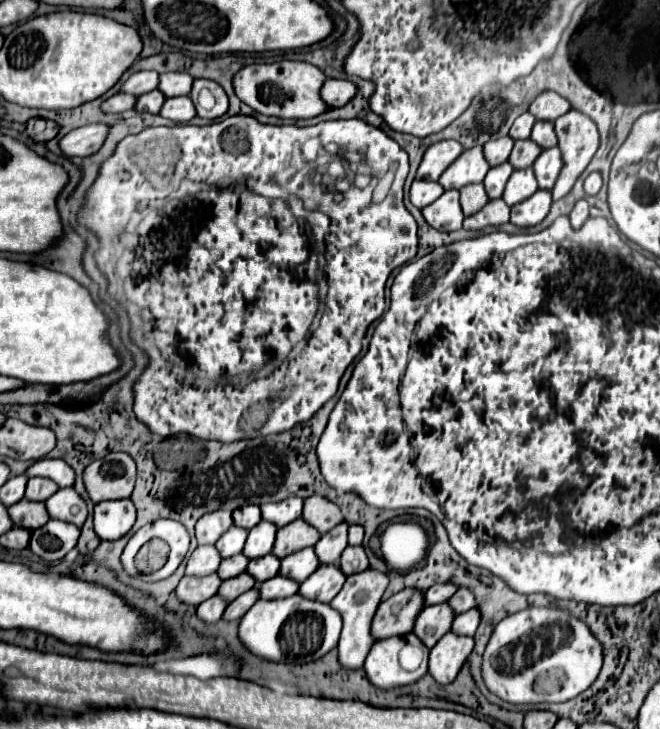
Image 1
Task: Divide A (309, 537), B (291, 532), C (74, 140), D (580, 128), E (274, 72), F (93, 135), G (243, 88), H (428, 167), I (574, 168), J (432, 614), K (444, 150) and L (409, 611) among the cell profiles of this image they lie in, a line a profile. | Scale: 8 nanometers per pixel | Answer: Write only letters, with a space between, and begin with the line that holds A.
A B
C F
D I
E G
H K
J
L

